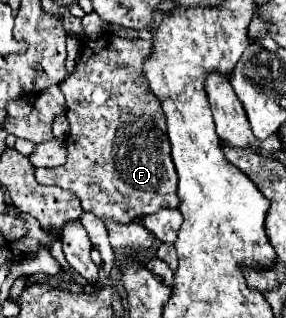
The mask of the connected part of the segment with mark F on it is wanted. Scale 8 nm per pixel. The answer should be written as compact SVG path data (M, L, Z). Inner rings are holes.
M104 33L98 39L84 39L74 75L60 83L68 107L66 117L70 121L70 133L66 137L68 161L56 169L38 169L36 179L42 185L58 185L74 193L80 197L82 209L92 211L100 219L130 223L160 207L178 207L178 179L170 155L164 111L160 109L160 101L148 93L148 81L144 81L142 73L150 53L152 41L146 39L122 39L112 33Z

